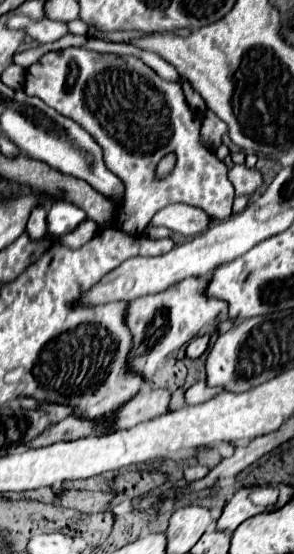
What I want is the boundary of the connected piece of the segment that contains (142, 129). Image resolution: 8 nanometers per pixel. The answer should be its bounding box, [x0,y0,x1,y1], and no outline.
[24,47,234,235]

